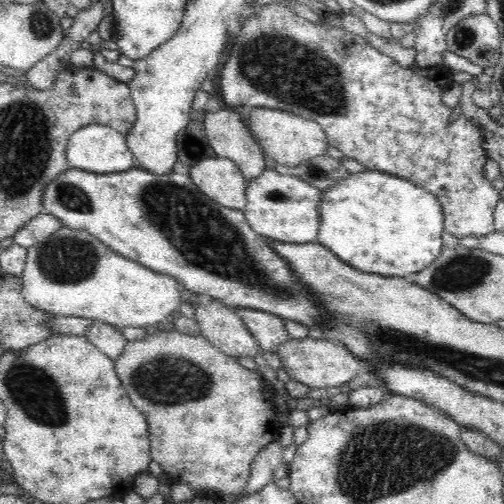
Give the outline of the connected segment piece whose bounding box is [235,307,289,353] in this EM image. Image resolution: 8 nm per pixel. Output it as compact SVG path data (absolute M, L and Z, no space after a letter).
M238 307L235 311L252 333L252 337L256 338L262 353L264 351L277 353L279 346L288 342L288 331L282 317L244 307Z

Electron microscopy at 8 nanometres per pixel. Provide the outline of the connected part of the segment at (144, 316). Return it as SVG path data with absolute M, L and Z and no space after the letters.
M63 226L49 238L27 249L21 293L28 304L47 313L90 318L122 330L127 326L158 324L164 318L171 319L177 315L182 303L178 285L176 278L120 256L87 230L72 230Z

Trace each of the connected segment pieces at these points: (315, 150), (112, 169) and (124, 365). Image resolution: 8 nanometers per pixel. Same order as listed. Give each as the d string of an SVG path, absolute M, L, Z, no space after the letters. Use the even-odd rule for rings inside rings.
M255 108L246 121L252 136L260 143L266 158L284 166L300 166L326 155L328 141L324 129L316 122L284 110Z
M90 124L76 130L67 142L65 156L70 168L98 174L123 173L133 169L136 164L135 155L128 147L126 137L121 132L100 124Z
M158 331L153 335L147 335L146 338L136 341L127 341L124 346L123 354L115 360L116 373L120 381L122 381L123 390L126 391L128 399L132 404L142 410L142 414L148 421L148 433L150 434L149 441L151 442L152 460L157 462L163 472L168 474L168 482L170 484L189 484L196 494L208 495L215 499L221 499L223 496L234 495L241 497L243 491L246 489L246 484L250 480L252 474L252 464L254 458L258 456L258 452L266 448L270 442L274 442L279 437L280 418L275 407L275 404L266 400L266 396L262 394L263 378L255 370L248 370L238 363L238 358L230 357L219 348L216 348L204 335L190 336L189 334L182 334L180 331Z

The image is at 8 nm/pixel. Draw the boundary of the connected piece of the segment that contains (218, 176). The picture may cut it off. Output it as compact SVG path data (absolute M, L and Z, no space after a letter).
M206 158L196 162L196 166L192 166L192 170L187 170L187 173L200 191L214 202L234 210L243 211L246 208L245 190L248 181L244 180L242 171L232 160Z

